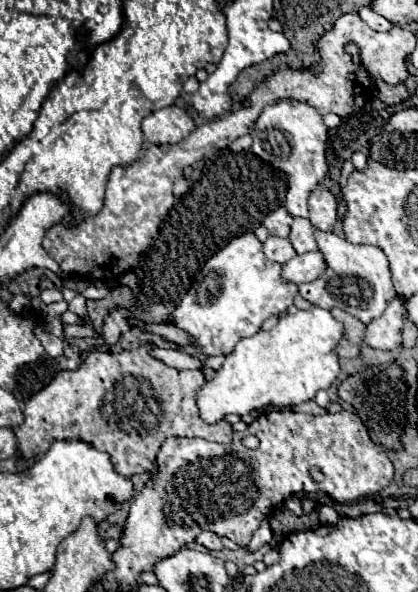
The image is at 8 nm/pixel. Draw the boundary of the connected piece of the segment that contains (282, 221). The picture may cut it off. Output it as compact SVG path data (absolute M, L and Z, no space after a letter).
M284 207L272 211L272 213L262 221L262 225L268 229L268 233L270 233L270 235L276 235L276 237L288 237L290 223L292 223L292 217L288 215L288 211L286 211Z

